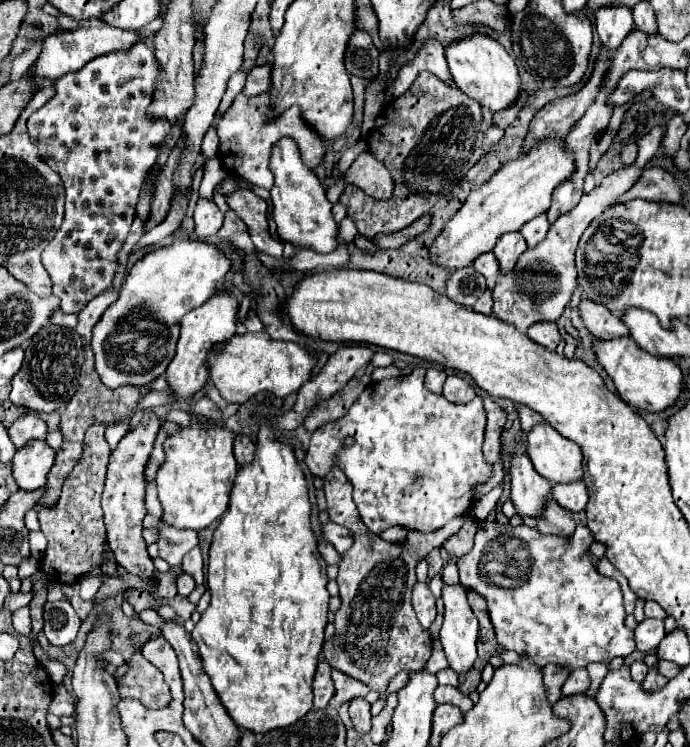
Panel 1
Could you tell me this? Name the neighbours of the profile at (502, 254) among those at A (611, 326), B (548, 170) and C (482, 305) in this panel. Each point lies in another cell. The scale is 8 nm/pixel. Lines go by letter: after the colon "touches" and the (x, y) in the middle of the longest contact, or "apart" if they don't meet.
A: apart
B: touches (502, 235)
C: apart

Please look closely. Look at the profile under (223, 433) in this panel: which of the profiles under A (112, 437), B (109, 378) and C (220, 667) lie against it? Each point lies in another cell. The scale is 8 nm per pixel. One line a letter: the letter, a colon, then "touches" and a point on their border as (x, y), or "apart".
A: apart
B: apart
C: touches (229, 494)

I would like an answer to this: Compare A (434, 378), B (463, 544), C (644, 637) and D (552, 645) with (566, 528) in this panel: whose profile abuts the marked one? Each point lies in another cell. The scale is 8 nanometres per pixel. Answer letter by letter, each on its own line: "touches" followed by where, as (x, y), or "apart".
A: apart
B: apart
C: apart
D: touches (556, 535)

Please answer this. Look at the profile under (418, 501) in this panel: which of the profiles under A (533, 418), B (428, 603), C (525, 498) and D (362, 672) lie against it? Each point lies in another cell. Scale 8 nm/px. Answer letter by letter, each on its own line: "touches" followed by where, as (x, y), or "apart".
A: apart
B: apart
C: apart
D: touches (352, 497)

